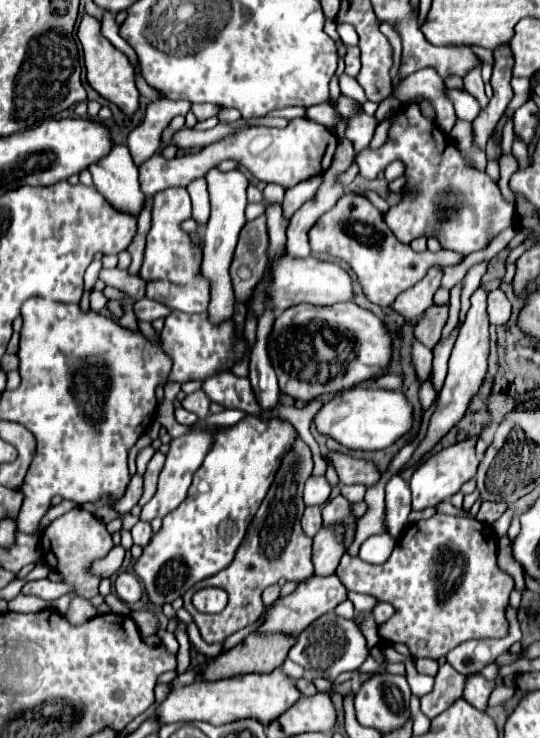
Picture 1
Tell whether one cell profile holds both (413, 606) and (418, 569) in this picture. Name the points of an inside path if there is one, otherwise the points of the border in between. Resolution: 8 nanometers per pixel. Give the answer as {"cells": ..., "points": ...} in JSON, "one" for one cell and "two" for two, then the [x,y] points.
{"cells":"one","points":[[417,589]]}

